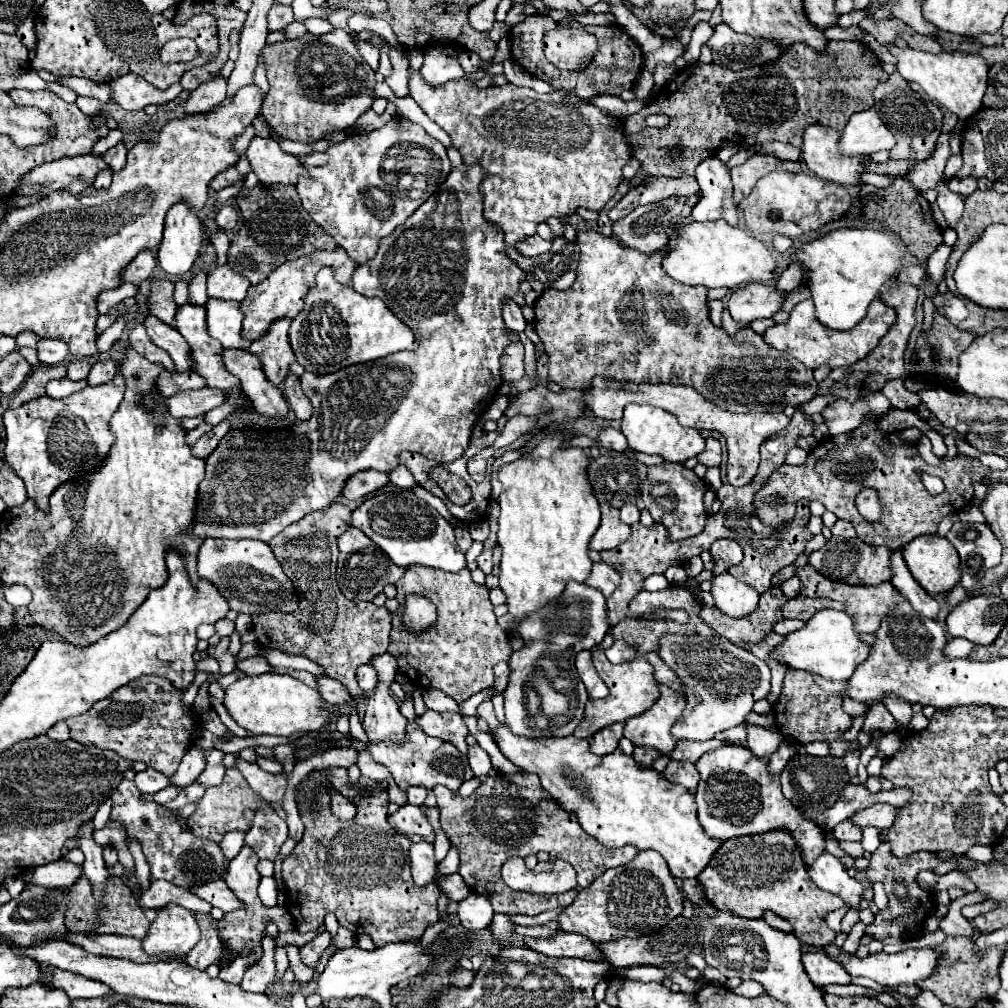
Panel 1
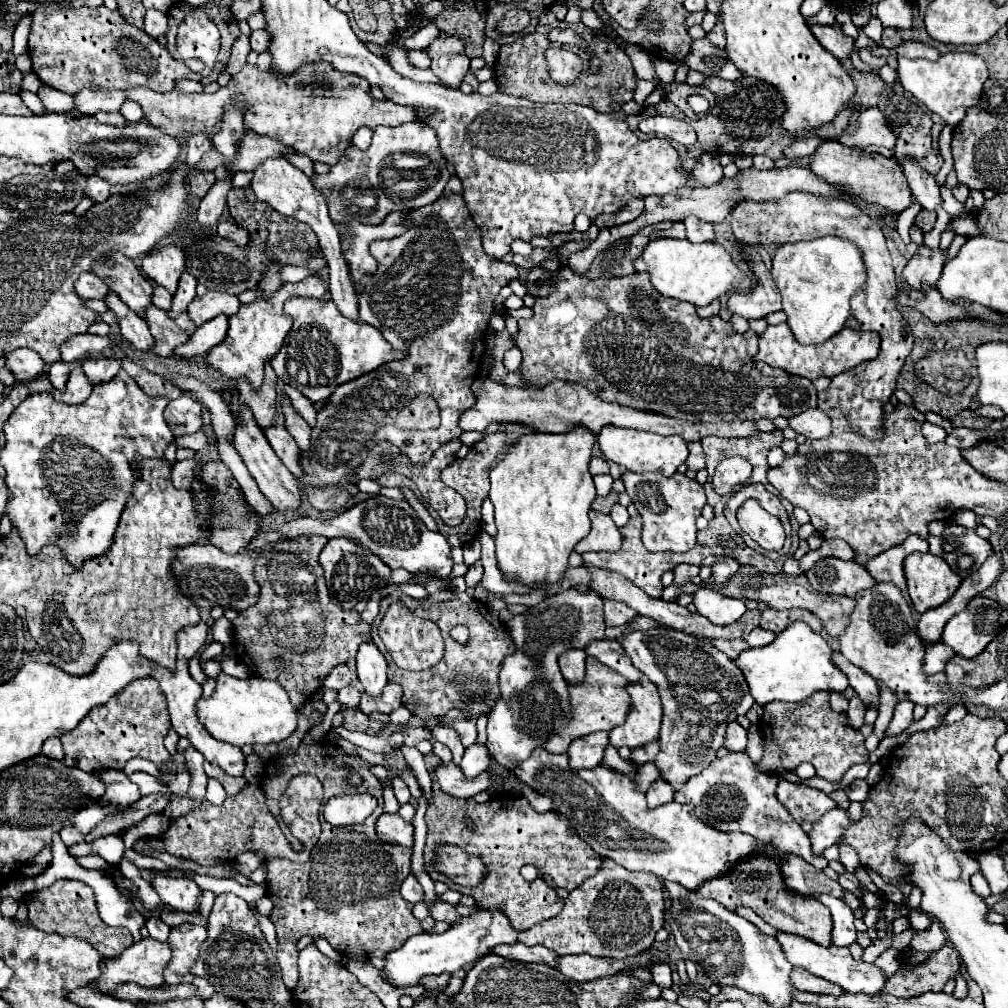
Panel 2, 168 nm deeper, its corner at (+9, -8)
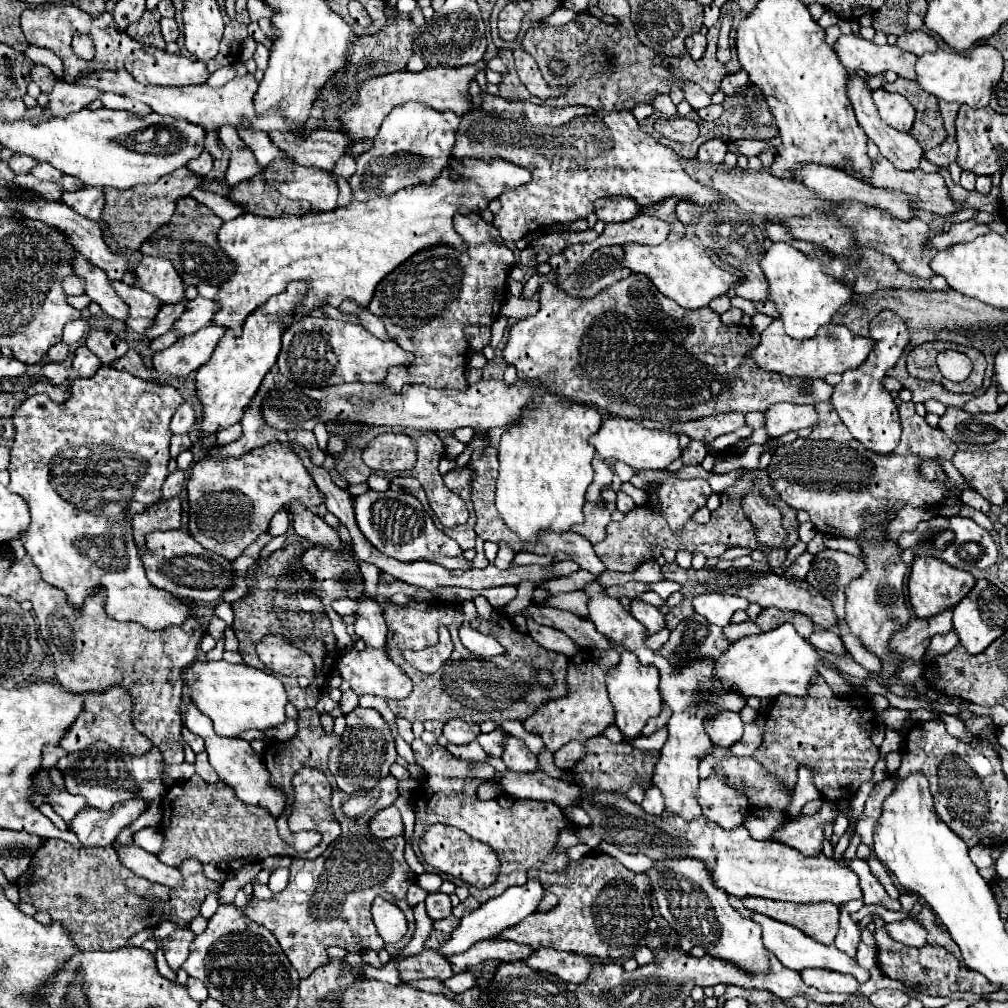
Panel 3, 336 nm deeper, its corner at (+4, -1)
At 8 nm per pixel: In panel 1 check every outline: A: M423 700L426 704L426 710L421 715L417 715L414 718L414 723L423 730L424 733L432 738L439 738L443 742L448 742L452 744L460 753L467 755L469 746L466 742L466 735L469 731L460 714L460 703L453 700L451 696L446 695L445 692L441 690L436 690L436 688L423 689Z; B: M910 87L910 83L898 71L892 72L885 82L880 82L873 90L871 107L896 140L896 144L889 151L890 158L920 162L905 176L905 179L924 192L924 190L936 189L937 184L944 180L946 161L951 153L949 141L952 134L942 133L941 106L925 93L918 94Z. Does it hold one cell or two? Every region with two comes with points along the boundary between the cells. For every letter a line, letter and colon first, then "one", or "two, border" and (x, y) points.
A: two, border (426, 708), (429, 707), (435, 711), (453, 710), (459, 713)
B: two, border (941, 132), (930, 156), (920, 162)

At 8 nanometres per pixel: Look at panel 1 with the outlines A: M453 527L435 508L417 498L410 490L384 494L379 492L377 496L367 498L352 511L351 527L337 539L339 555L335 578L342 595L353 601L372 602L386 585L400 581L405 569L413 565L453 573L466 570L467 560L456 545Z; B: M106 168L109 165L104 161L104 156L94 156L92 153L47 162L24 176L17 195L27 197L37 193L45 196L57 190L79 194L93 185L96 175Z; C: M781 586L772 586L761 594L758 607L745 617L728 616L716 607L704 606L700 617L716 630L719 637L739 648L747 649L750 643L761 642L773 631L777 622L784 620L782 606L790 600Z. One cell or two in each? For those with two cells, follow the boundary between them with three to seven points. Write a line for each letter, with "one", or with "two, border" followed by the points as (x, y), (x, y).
A: two, border (351, 526), (353, 525), (361, 529), (393, 563), (405, 568)
B: one
C: one

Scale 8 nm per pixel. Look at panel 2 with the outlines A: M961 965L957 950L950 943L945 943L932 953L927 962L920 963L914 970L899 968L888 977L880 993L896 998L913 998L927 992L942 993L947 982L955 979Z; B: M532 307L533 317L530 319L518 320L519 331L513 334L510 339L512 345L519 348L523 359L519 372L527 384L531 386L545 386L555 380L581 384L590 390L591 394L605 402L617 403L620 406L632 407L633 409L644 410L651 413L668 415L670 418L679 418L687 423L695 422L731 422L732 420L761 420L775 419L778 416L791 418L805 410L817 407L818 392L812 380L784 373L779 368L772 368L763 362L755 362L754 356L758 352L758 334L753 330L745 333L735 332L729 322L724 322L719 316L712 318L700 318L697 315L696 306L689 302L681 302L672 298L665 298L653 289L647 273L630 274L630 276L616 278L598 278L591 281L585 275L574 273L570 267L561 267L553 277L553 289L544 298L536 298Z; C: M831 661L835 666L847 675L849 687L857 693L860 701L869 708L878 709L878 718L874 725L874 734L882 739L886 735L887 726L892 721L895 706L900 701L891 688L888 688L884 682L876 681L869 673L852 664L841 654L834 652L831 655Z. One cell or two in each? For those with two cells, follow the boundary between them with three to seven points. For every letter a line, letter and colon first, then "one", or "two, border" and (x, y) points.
A: one
B: one
C: two, border (878, 681), (879, 701), (877, 706)

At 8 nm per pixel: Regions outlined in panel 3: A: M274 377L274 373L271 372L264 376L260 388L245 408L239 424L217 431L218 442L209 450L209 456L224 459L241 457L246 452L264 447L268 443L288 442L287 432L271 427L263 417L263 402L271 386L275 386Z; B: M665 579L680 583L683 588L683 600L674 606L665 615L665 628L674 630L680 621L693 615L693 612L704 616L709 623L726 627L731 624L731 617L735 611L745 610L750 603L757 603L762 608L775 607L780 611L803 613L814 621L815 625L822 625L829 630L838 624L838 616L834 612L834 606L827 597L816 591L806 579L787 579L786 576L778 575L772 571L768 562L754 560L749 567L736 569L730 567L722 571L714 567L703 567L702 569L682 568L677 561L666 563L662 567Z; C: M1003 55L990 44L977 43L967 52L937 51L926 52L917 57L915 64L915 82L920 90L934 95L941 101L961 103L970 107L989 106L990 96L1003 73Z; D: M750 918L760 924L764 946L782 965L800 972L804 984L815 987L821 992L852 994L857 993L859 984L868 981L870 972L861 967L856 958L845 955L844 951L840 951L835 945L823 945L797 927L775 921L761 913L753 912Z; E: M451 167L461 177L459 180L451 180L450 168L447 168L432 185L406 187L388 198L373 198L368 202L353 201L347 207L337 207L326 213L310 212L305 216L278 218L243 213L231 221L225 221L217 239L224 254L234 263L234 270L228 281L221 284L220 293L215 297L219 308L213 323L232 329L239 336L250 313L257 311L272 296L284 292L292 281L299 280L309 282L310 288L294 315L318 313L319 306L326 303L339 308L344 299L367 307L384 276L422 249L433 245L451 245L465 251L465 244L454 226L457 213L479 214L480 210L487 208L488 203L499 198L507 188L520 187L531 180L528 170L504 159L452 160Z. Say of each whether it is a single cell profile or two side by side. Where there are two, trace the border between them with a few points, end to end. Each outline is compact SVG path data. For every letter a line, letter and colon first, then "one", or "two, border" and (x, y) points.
A: two, border (239, 424), (241, 432), (238, 438), (226, 444), (217, 444)
B: two, border (750, 602), (737, 594), (709, 591), (698, 593), (692, 599), (693, 611)
C: one
D: two, border (799, 971), (807, 967), (836, 970), (841, 973), (850, 974), (858, 984)
E: one

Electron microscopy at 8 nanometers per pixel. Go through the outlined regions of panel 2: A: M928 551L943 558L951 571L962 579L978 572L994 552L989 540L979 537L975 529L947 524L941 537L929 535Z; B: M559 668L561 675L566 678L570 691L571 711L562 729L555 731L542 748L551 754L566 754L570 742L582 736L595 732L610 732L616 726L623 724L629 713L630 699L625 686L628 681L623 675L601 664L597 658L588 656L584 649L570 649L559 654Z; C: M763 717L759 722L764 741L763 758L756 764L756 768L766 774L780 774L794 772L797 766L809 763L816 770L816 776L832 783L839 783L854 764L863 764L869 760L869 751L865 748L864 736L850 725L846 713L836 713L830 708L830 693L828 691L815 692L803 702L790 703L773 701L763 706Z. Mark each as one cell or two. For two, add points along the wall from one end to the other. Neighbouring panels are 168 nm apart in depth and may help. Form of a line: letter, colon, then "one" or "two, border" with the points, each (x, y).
A: one
B: two, border (587, 655), (584, 659), (584, 675), (581, 682), (579, 684), (568, 683)
C: one

